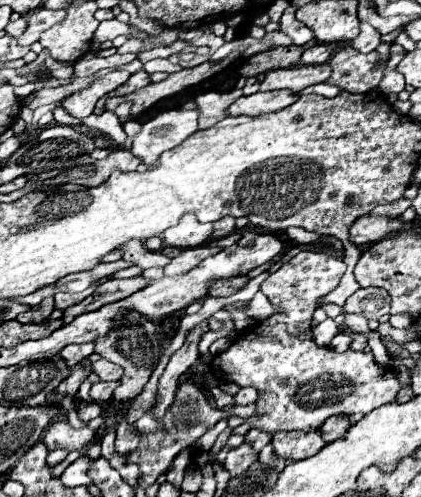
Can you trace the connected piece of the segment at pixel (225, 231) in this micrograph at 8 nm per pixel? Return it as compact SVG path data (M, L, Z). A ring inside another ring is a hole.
M222 218L218 222L214 222L214 232L212 232L212 238L222 238L222 236L228 236L232 234L236 228L234 228L234 218Z

